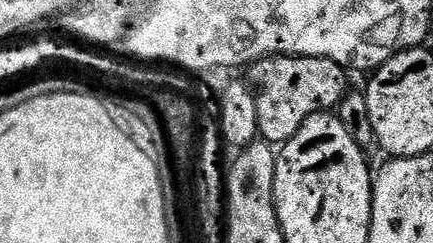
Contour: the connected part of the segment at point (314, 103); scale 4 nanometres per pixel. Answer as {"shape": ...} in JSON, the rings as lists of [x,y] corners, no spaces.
{"shape":[[[271,55],[269,56],[269,77],[265,83],[257,83],[255,79],[247,79],[247,83],[255,83],[259,89],[259,105],[263,95],[269,95],[269,127],[259,132],[260,138],[270,145],[284,145],[299,133],[299,129],[312,115],[329,113],[345,98],[346,68],[335,61],[323,57],[307,57],[306,55]]]}

